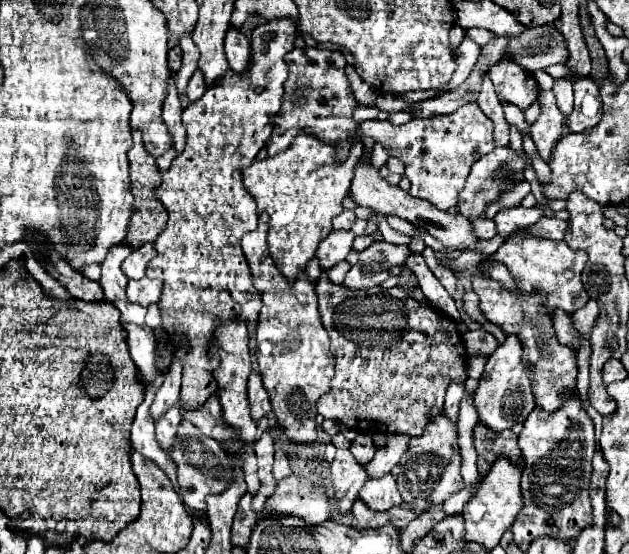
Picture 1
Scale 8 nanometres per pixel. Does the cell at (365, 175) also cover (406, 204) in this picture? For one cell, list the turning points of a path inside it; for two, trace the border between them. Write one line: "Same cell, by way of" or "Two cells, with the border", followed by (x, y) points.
Same cell, by way of (386, 192)

